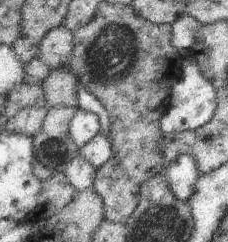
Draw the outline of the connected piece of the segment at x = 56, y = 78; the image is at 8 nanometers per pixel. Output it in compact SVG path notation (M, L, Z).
M53 69L41 83L44 99L54 107L78 108L76 76L67 69Z

